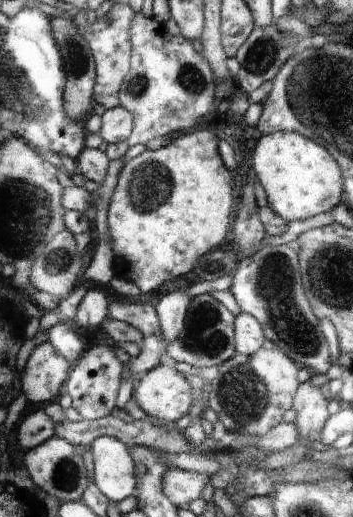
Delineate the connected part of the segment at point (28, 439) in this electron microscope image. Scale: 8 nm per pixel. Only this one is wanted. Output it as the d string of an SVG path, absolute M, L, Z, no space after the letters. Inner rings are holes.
M43 410L25 415L18 430L20 445L26 453L38 449L56 436L55 421Z

